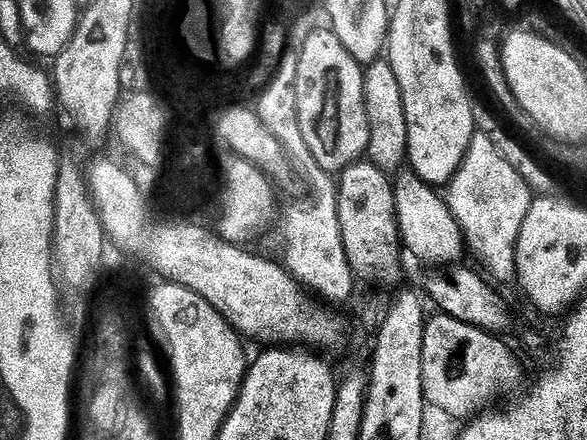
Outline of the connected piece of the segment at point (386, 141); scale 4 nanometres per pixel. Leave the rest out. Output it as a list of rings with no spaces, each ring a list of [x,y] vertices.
[[[380,57],[364,68],[363,101],[367,109],[369,126],[368,162],[375,164],[381,171],[397,173],[406,166],[409,157],[407,145],[407,113],[403,109],[403,89],[395,78],[388,58]]]

